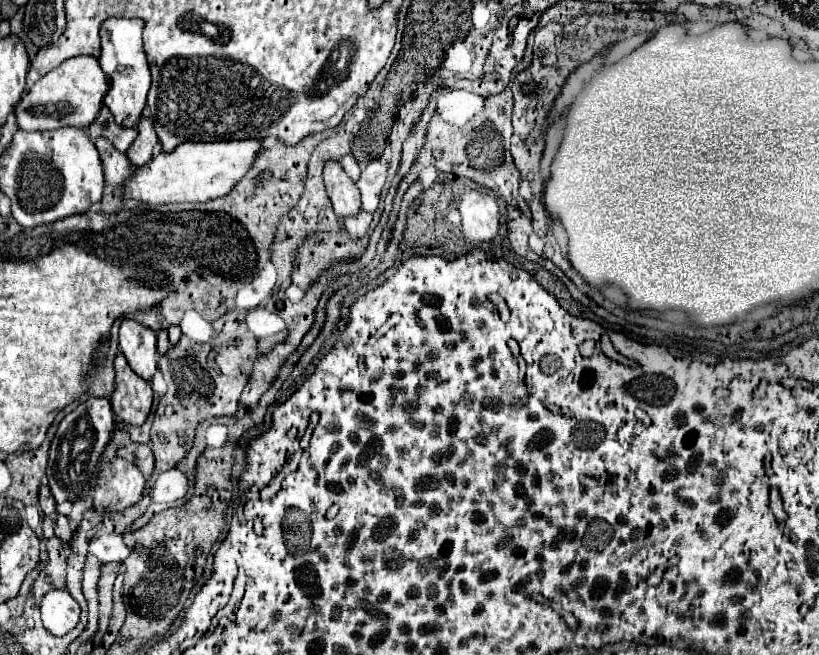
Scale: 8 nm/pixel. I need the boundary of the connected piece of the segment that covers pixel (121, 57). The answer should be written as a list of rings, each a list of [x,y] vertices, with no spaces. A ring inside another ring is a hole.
[[[110,18],[102,22],[102,56],[100,66],[110,76],[112,86],[104,98],[104,104],[114,114],[114,120],[122,124],[122,128],[138,126],[142,118],[142,110],[146,108],[146,96],[150,90],[150,70],[142,50],[142,20],[128,20],[128,18]]]

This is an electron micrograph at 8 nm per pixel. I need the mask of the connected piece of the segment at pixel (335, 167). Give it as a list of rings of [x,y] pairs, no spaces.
[[[328,162],[324,168],[324,184],[332,202],[336,218],[356,216],[360,212],[360,192],[356,184],[344,174],[338,162]]]

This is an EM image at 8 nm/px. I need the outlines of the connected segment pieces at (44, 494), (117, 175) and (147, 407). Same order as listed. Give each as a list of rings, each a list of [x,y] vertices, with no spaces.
[[[48,486],[40,488],[40,508],[42,508],[44,516],[52,516],[52,518],[56,516],[56,500]]]
[[[104,138],[96,140],[96,148],[100,152],[100,160],[104,166],[106,184],[112,184],[112,186],[124,184],[132,176],[132,164],[126,158],[126,154],[114,150],[114,146]]]
[[[122,354],[114,360],[116,390],[110,398],[116,418],[126,426],[142,426],[152,410],[152,388],[136,376]]]

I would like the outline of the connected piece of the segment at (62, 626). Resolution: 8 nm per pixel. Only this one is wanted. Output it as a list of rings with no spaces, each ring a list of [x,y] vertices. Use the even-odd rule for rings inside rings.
[[[50,590],[40,602],[44,628],[54,636],[66,636],[80,620],[80,606],[66,590]]]

